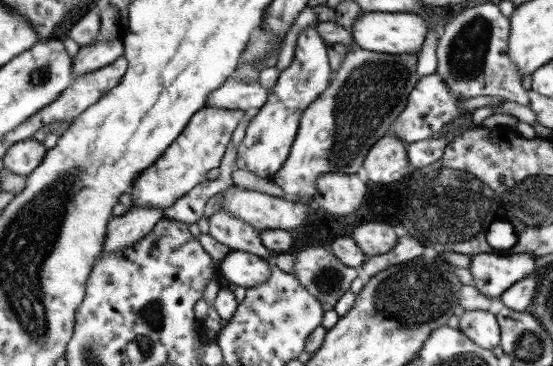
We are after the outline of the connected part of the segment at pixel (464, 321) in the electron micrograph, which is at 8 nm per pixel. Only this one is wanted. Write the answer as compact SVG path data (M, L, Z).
M466 310L458 316L458 329L481 348L491 350L498 345L500 328L496 316L486 310Z

